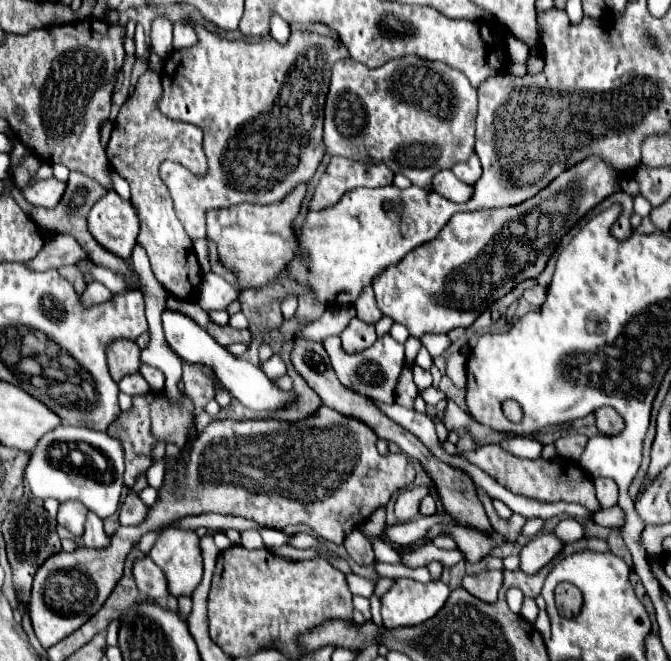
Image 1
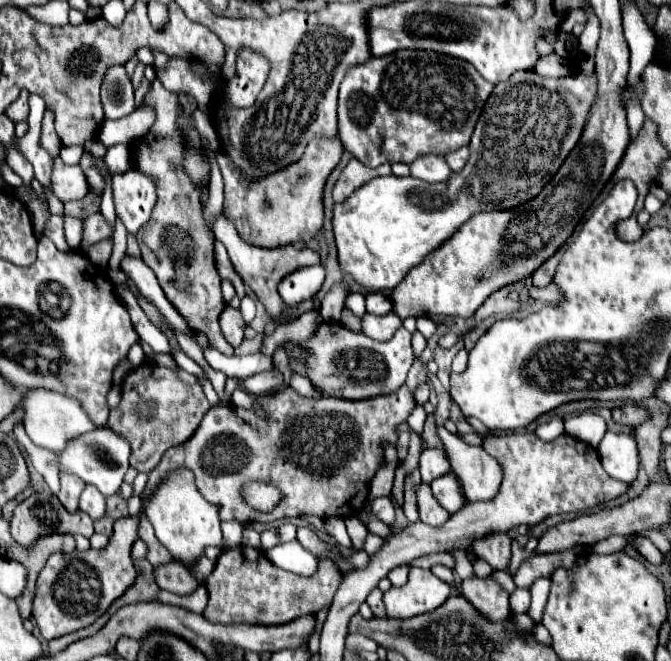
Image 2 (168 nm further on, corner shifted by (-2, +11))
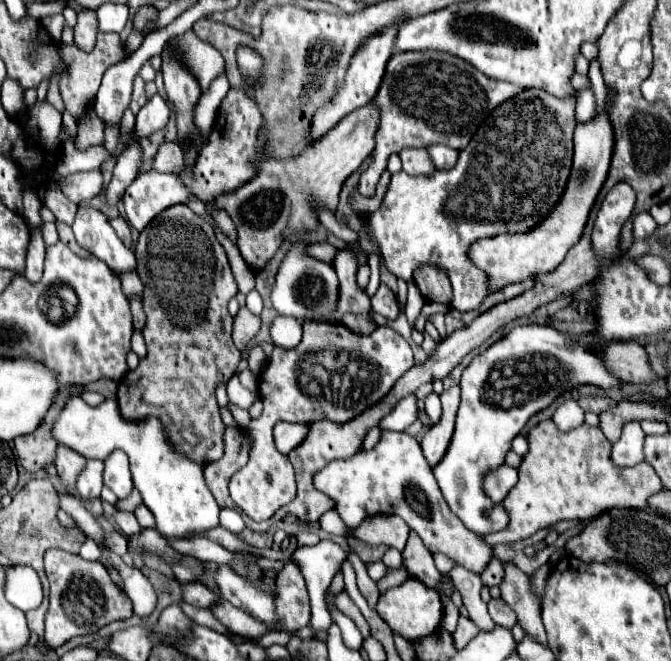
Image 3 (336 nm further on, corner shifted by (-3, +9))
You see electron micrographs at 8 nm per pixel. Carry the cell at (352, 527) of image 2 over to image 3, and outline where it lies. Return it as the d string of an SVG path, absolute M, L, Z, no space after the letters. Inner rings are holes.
M383 431L371 451L361 449L349 459L331 461L313 475L313 487L335 501L335 511L347 527L357 527L365 517L373 515L399 515L431 553L443 553L453 559L455 565L475 575L481 575L493 559L493 549L449 511L419 441L405 431Z

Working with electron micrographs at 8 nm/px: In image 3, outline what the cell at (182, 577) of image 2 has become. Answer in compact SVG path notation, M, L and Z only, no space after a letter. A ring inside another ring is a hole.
M191 583L191 585L183 585L183 599L195 607L213 607L217 603L217 597L213 591L209 591L207 587L203 587L201 583Z

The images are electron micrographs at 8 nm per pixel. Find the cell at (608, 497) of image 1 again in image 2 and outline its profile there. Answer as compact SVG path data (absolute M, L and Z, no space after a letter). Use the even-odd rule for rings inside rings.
M606 431L598 445L604 471L624 483L632 483L638 473L638 445L634 435Z

